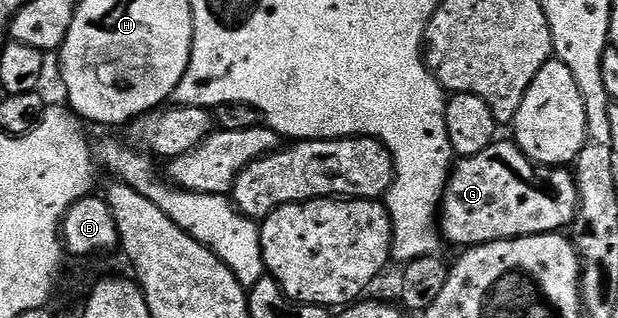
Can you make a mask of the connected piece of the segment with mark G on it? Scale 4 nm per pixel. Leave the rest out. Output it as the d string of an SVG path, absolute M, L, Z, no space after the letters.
M495 140L480 155L463 157L451 172L440 206L440 233L454 245L473 247L493 241L511 241L517 237L531 237L541 233L566 231L578 214L578 182L566 167L542 168L528 160L513 140Z

